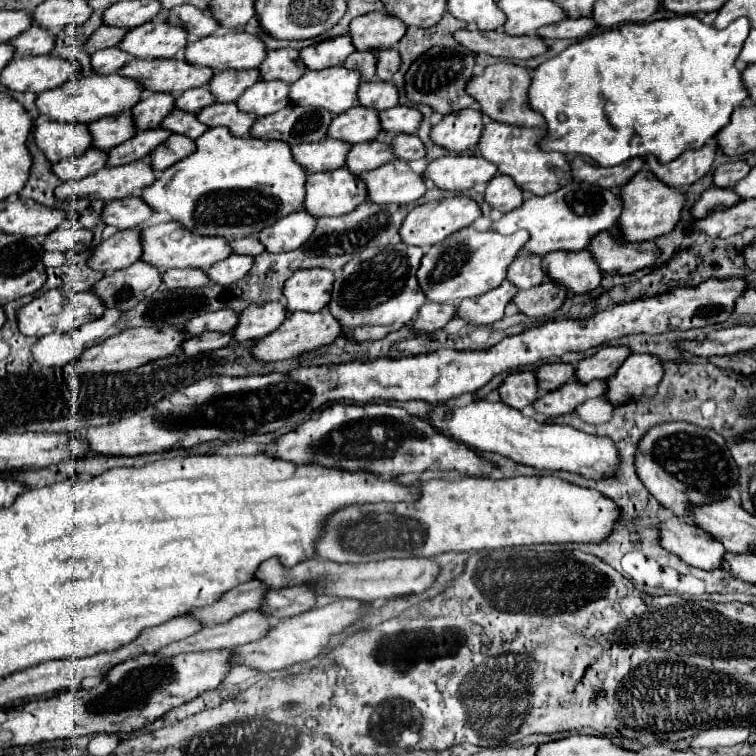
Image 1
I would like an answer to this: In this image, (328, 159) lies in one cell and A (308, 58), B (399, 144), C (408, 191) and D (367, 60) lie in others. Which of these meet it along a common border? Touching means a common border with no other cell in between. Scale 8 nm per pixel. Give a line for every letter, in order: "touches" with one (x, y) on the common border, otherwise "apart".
A: apart
B: apart
C: apart
D: apart

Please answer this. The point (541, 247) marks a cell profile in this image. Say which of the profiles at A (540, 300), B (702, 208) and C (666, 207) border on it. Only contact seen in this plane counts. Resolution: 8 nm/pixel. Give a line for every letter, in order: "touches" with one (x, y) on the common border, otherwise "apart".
A: apart
B: apart
C: touches (621, 210)

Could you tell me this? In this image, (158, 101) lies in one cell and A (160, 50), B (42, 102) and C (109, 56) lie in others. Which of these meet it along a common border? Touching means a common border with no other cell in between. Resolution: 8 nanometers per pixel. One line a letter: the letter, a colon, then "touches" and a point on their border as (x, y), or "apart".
A: apart
B: touches (137, 102)
C: apart

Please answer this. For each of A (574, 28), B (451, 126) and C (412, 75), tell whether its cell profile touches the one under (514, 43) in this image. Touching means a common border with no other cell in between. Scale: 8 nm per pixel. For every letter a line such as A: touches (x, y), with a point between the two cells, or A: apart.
A: touches (539, 36)
B: apart
C: touches (469, 51)

